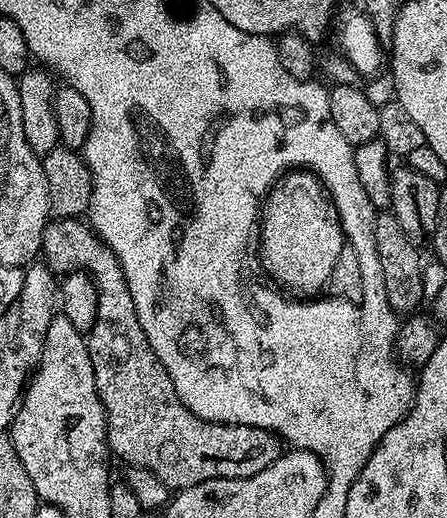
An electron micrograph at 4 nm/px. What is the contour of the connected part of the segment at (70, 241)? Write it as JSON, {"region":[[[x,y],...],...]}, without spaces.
{"region":[[[50,219],[41,232],[40,255],[45,267],[51,269],[54,274],[85,272],[92,276],[97,284],[99,310],[95,326],[91,326],[87,333],[87,343],[91,354],[91,366],[95,370],[95,386],[105,411],[109,451],[116,459],[118,456],[119,459],[126,460],[126,465],[151,470],[151,474],[159,477],[159,482],[163,482],[171,490],[180,490],[199,486],[199,482],[251,478],[251,474],[267,470],[271,462],[283,455],[283,441],[276,432],[246,424],[216,424],[199,418],[191,410],[187,410],[187,406],[183,406],[179,394],[175,394],[171,374],[163,370],[163,362],[159,362],[155,350],[151,350],[151,342],[147,342],[143,326],[139,326],[139,314],[135,314],[135,301],[131,298],[123,266],[119,266],[119,258],[115,258],[113,251],[98,238],[84,219]]]}

